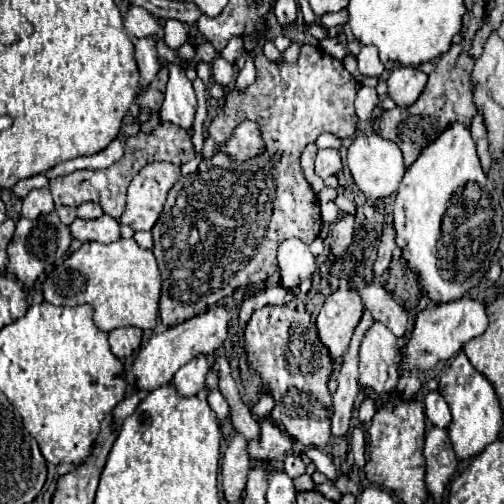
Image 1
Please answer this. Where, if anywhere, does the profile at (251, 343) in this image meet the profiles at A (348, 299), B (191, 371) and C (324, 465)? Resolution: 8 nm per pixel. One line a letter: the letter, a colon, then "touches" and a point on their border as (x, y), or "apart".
A: touches (322, 343)
B: apart
C: touches (314, 447)

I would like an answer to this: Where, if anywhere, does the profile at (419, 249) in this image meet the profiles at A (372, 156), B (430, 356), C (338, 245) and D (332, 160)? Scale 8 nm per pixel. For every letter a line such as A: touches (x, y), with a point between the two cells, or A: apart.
A: touches (400, 181)
B: touches (446, 302)
C: apart
D: apart

